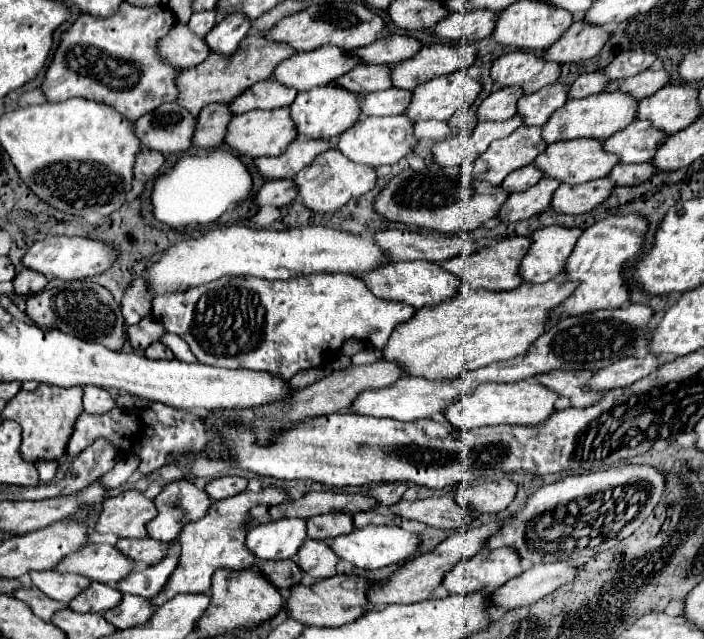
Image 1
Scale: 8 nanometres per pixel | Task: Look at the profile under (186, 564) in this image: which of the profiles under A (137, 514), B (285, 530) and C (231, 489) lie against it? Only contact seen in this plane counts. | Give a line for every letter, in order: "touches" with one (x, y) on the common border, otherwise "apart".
A: apart
B: touches (248, 548)
C: touches (229, 497)

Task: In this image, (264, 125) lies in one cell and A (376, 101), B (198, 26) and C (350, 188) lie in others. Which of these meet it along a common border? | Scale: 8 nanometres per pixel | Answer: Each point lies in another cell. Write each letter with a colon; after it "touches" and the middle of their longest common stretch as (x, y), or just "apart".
A: apart
B: apart
C: apart

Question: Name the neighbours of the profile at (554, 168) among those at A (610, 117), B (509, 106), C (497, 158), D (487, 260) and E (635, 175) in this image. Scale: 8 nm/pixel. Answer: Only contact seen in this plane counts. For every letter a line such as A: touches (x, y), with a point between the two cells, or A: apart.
A: touches (576, 138)
B: apart
C: touches (540, 154)
D: apart
E: touches (612, 169)

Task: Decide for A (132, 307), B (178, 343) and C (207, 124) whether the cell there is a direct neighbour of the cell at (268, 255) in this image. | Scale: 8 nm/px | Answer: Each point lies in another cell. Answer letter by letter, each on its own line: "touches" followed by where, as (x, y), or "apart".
A: touches (145, 288)
B: apart
C: apart

